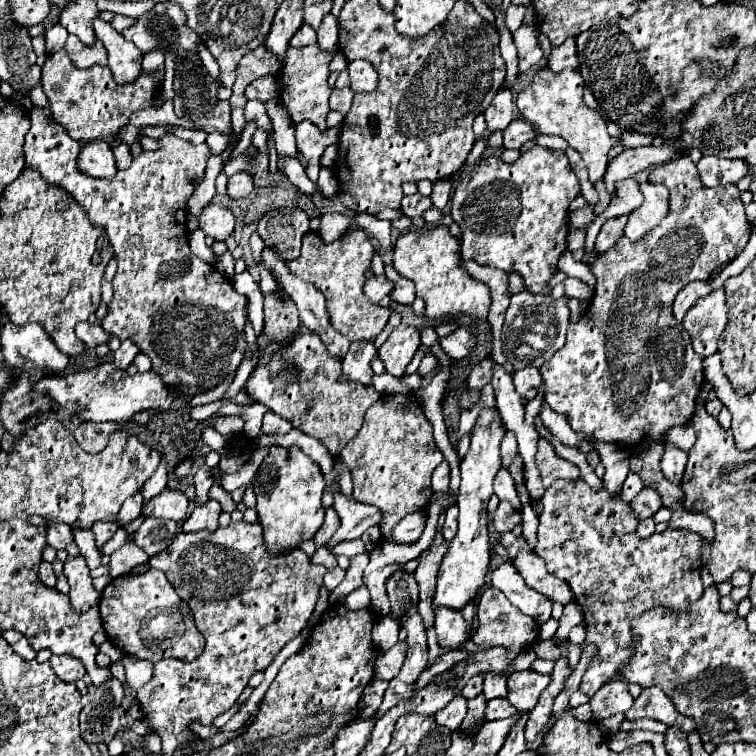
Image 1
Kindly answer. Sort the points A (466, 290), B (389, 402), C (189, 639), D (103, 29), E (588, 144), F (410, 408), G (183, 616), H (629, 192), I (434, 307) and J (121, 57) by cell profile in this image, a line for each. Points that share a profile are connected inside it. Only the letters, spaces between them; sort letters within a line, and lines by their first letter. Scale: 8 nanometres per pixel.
A I
B F
C G
D J
E
H

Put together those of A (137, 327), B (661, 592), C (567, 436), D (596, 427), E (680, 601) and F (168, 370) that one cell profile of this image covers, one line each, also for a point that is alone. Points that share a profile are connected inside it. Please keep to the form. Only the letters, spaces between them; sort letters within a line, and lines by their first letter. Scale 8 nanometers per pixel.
A F
B E
C
D

